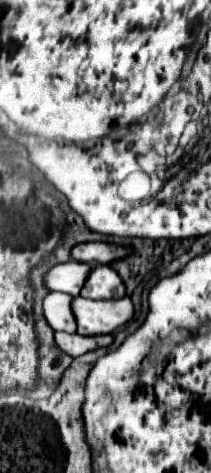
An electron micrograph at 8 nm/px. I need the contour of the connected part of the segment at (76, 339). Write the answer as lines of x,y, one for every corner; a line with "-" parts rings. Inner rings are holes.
55,333
55,341
59,345
59,349
63,349
67,355
71,357
81,357
89,351
95,351
99,347
107,347
113,343
111,335
97,335
97,337
85,337
79,333

